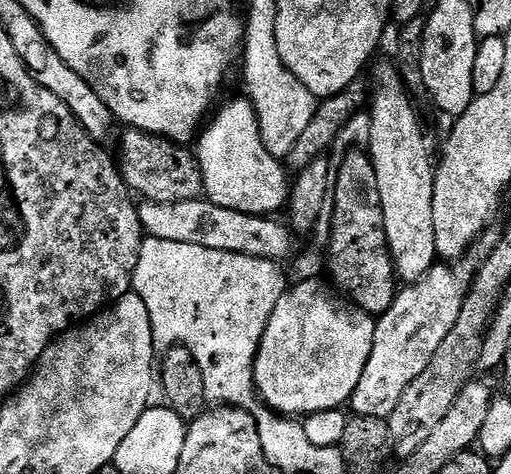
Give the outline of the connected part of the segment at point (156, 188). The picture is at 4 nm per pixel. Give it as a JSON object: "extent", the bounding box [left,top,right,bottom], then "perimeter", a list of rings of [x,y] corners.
{"extent":[119,127,204,203],"perimeter":[[[129,127],[124,132],[126,133],[121,137],[121,157],[119,156],[121,178],[138,198],[157,203],[183,203],[196,201],[204,194],[203,175],[192,148],[177,145],[174,141],[142,129]]]}

